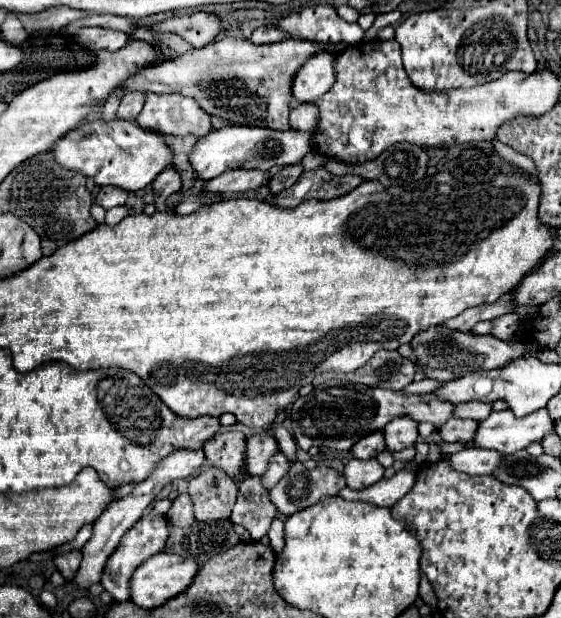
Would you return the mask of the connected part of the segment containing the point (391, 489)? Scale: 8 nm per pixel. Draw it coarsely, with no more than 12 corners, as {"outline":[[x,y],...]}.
{"outline":[[401,470],[369,490],[339,490],[343,500],[393,506],[413,488],[415,472]]}

